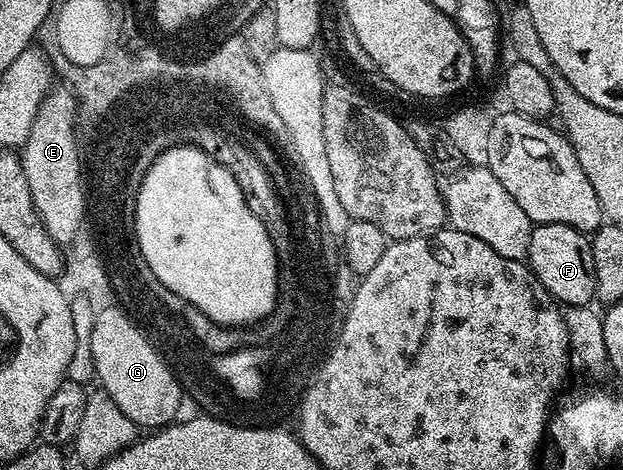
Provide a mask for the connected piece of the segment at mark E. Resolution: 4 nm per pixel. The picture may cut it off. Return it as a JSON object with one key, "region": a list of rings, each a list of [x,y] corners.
{"region":[[[58,89],[51,90],[50,94],[47,95],[46,100],[40,105],[40,109],[36,113],[36,121],[32,121],[32,133],[28,133],[28,141],[21,148],[20,158],[22,160],[22,168],[24,169],[24,177],[28,177],[28,189],[32,193],[32,201],[36,205],[36,213],[42,218],[42,224],[46,226],[46,232],[53,237],[55,243],[59,245],[70,245],[76,237],[79,230],[84,227],[87,222],[87,192],[84,190],[84,159],[78,156],[78,135],[79,132],[76,128],[79,126],[79,112],[78,102],[75,99],[73,92],[69,89]]]}

